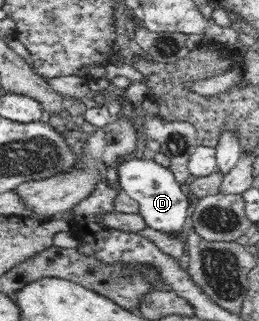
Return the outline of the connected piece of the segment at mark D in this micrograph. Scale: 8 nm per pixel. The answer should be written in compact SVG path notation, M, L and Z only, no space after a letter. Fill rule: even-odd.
M130 156L116 165L116 178L121 190L138 203L139 214L148 223L148 227L183 235L181 228L188 218L189 195L182 191L182 186L176 181L174 172L169 167L158 164L152 158Z

